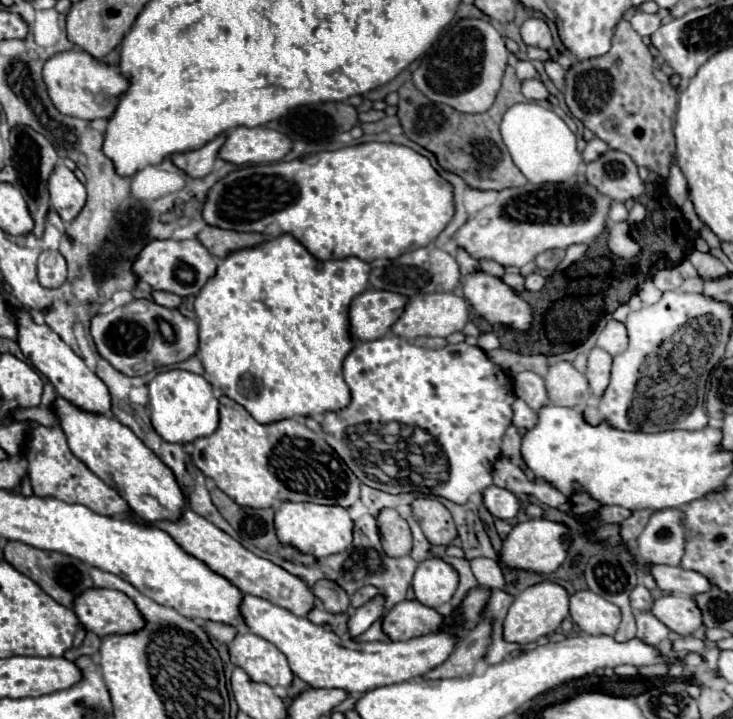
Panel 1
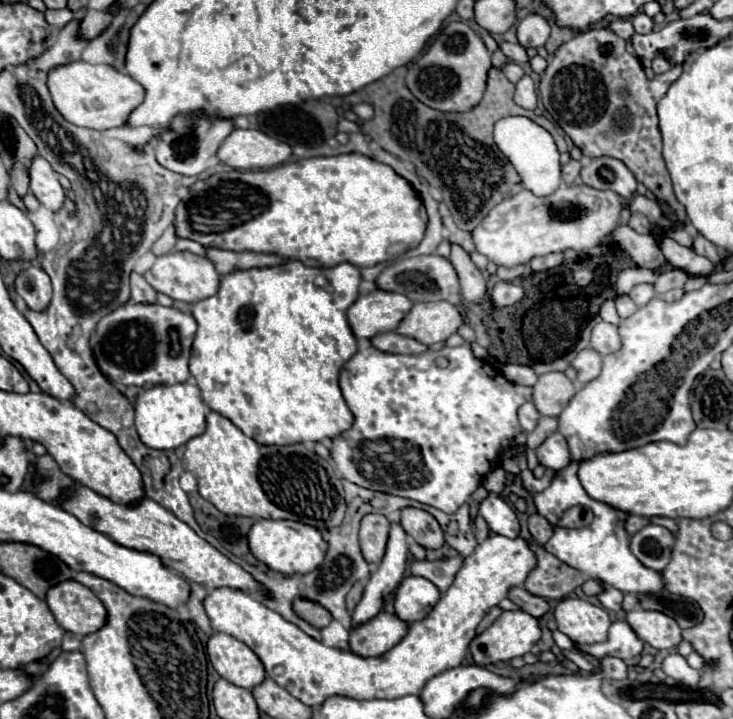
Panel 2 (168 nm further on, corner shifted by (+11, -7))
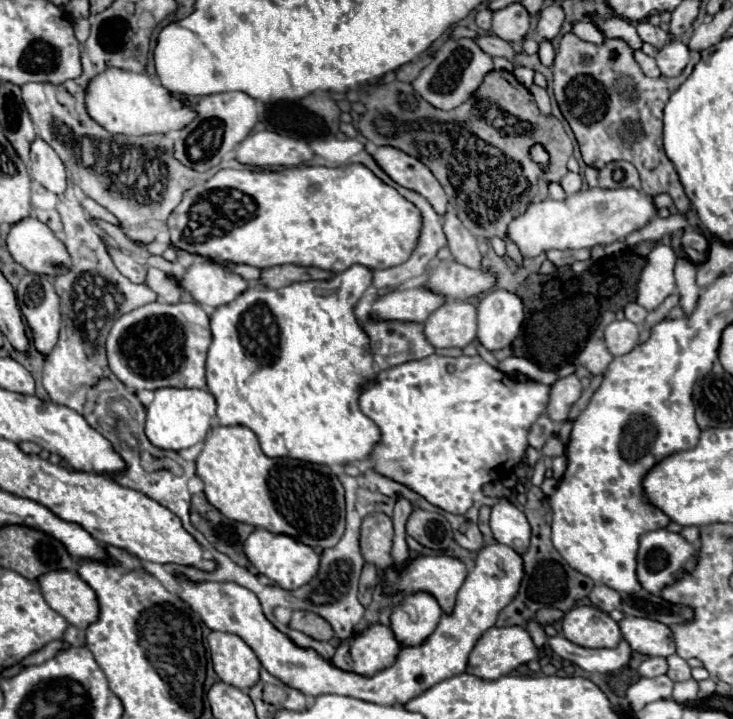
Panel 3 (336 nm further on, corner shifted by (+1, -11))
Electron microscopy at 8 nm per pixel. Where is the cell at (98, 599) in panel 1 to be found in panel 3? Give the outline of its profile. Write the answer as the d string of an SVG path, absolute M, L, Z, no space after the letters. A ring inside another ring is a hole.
M47 571L39 575L37 583L47 605L63 615L67 623L85 629L89 623L97 621L97 597L77 571Z

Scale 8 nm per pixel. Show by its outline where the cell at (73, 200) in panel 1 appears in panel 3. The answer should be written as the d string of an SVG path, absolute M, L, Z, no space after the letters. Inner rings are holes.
M35 137L29 153L29 175L53 193L63 193L67 187L65 167L59 155L41 137Z

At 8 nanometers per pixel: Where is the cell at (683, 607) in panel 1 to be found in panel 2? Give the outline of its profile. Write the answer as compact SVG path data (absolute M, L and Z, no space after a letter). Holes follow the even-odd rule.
M637 607L629 611L625 619L639 635L639 639L649 643L655 649L677 647L683 639L681 627L677 627L677 621L669 619L669 615L661 615L661 611L645 611Z

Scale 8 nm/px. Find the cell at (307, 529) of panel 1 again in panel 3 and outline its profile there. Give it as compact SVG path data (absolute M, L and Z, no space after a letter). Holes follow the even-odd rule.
M255 529L249 537L247 537L247 543L243 543L243 553L245 557L249 559L249 563L265 577L269 577L273 583L277 583L281 589L299 589L301 585L309 583L317 569L319 569L319 555L295 541L293 537L289 535L275 535L275 533L269 533L267 529Z

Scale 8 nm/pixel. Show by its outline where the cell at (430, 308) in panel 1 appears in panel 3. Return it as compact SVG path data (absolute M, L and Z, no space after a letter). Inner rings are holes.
M447 301L425 321L425 337L437 349L471 345L477 335L477 309L467 301Z

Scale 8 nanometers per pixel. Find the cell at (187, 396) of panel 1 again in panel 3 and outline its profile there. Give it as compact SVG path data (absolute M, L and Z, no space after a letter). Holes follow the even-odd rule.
M157 389L153 403L147 407L145 433L149 441L165 451L179 451L201 443L215 417L215 397L203 389Z

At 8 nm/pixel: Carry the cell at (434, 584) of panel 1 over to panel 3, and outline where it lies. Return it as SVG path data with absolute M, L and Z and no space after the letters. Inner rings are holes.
M429 593L405 595L391 613L391 631L401 647L419 647L435 631L443 615L439 603Z

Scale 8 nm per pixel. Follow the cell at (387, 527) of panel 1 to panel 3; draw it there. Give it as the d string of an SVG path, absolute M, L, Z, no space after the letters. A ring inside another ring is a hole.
M371 513L361 523L361 553L367 563L385 569L393 563L393 523L385 513Z

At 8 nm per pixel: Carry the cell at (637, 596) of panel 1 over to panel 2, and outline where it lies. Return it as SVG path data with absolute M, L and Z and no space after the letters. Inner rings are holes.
M605 587L605 591L599 595L599 601L601 605L607 609L607 611L615 611L619 613L623 607L623 591L617 591L615 587Z

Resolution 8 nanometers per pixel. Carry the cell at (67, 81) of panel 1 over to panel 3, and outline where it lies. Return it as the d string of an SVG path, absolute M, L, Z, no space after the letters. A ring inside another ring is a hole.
M107 69L87 87L87 111L89 115L111 133L121 135L151 135L151 133L169 133L179 131L195 119L195 109L181 101L179 107L173 105L175 97L159 81L143 73L131 73L123 69Z

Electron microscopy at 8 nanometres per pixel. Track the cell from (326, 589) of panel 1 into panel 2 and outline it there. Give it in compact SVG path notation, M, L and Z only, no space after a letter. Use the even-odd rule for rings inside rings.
M297 597L293 601L293 609L299 617L303 617L307 623L311 623L317 629L323 629L333 621L333 615L329 615L329 611L325 611L325 607L321 607L319 603L313 603L309 599Z

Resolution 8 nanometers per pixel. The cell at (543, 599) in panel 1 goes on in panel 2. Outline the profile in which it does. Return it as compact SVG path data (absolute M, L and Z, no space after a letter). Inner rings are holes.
M523 609L517 611L503 611L491 627L487 627L481 635L477 635L471 641L471 653L477 665L487 665L487 663L497 663L497 661L509 661L513 657L525 655L537 641L541 639L541 625L539 619L529 615Z

